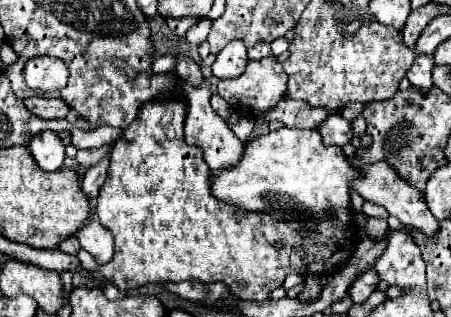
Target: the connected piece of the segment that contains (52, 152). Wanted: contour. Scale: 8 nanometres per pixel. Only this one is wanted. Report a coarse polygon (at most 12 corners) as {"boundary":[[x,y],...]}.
{"boundary":[[52,131],[34,135],[28,149],[44,171],[60,169],[66,157]]}

